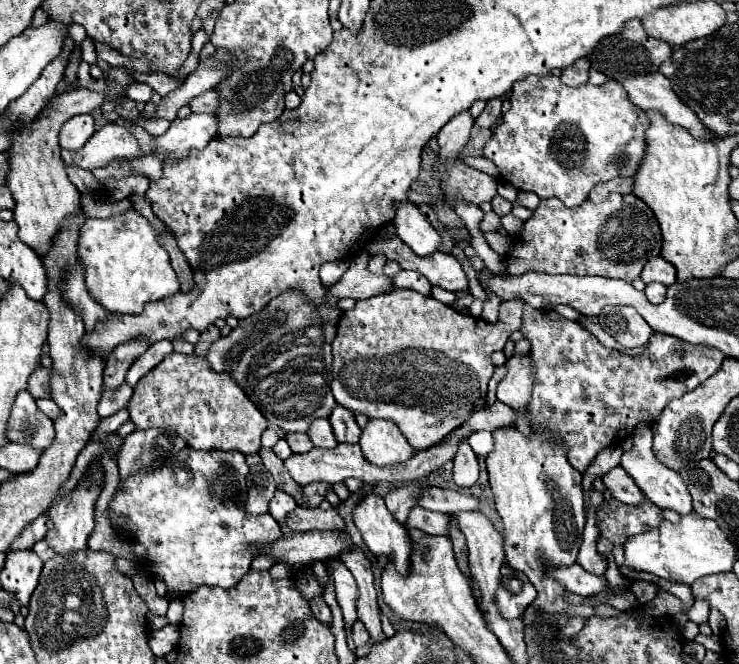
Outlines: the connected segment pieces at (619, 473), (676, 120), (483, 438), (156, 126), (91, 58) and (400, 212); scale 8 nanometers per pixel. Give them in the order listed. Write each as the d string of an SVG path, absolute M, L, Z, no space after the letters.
M621 467L611 469L611 473L605 473L601 479L603 479L603 485L609 489L609 493L621 503L639 505L645 499L641 489L635 485L635 481Z
M659 71L643 75L643 77L627 77L623 79L623 87L629 93L629 99L641 107L643 111L659 111L669 123L679 125L689 129L689 133L693 133L697 139L715 139L715 133L709 133L709 129L699 121L699 117L695 117L695 113L675 95L675 91L671 89L671 83L667 81L667 77L663 77Z
M489 431L471 433L471 435L469 435L469 445L471 445L471 449L473 449L479 457L485 457L487 451L489 451L489 453L493 451L493 437L491 437Z
M137 118L133 121L135 124L147 130L153 136L163 135L170 127L171 122L166 119L147 119Z
M89 37L81 43L81 57L83 57L83 61L87 61L89 65L95 65L95 61L97 61L95 45L93 45L93 41L91 41Z
M403 201L403 203L395 203L395 207L397 213L393 219L393 227L395 233L403 239L403 243L407 243L421 257L439 251L441 237L431 227L431 223L421 215L417 205Z

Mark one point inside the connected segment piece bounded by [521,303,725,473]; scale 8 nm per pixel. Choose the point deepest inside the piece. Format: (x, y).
(593, 397)

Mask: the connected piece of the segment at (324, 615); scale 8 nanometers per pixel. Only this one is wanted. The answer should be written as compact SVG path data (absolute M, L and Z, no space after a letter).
M321 597L311 599L309 605L311 605L311 611L313 611L313 615L317 617L317 621L321 621L323 625L329 625L329 623L331 623L331 609L327 607L327 603L325 603Z

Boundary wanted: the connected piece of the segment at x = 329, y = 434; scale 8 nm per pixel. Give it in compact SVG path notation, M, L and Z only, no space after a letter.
M325 417L323 419L315 419L311 423L311 427L307 429L307 435L311 437L311 441L313 441L315 447L323 447L323 449L337 447L337 441L335 441L335 435L333 435L331 423Z

